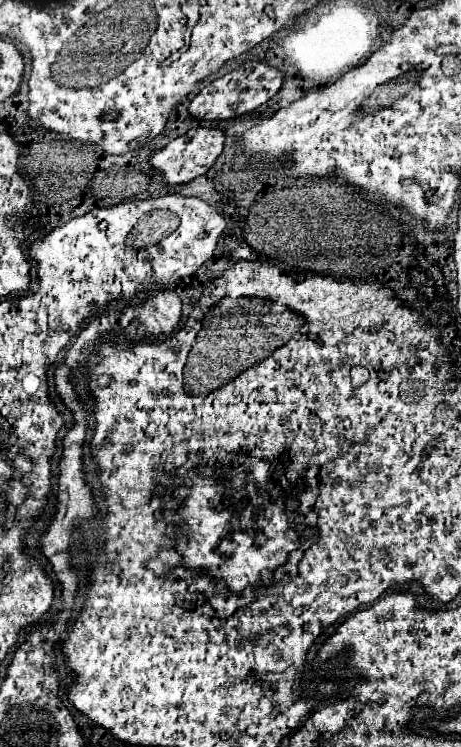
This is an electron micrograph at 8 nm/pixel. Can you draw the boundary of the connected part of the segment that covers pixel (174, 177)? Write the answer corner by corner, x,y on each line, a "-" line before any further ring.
205,127
189,129
187,135
177,137
167,147
163,147
161,151
157,151
149,159
149,169
153,173
161,175
167,185
191,183
193,179
197,179
197,177
201,177
201,175
205,175
209,171
209,167
215,163
215,159
223,151
223,143
225,143
225,135
219,129
205,129

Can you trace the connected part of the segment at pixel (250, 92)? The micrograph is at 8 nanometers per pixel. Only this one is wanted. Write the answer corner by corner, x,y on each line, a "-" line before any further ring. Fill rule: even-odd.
247,61
243,65
239,65
237,69
225,73
223,77
217,77
215,81
207,83
189,103
187,111
191,117
197,119
205,119
205,121
221,121
221,119
233,119
239,117
243,113
249,113
253,109
257,109
259,105
263,105
265,101
269,101
281,87
283,83
283,73
259,63
259,61

